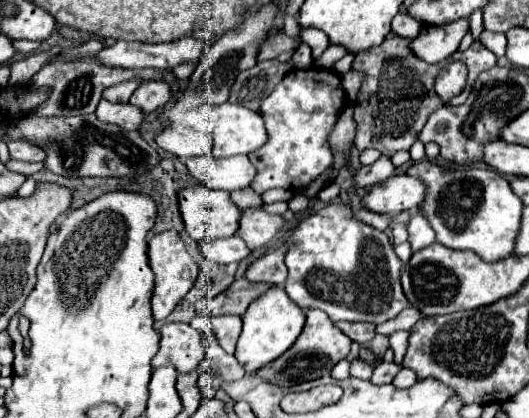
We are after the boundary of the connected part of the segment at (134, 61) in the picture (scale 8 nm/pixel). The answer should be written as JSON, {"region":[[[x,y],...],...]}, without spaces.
{"region":[[[183,36],[165,44],[143,44],[143,42],[117,42],[111,48],[103,48],[95,54],[97,62],[109,68],[125,70],[171,70],[181,62],[199,62],[199,54],[207,50],[203,40]]]}

